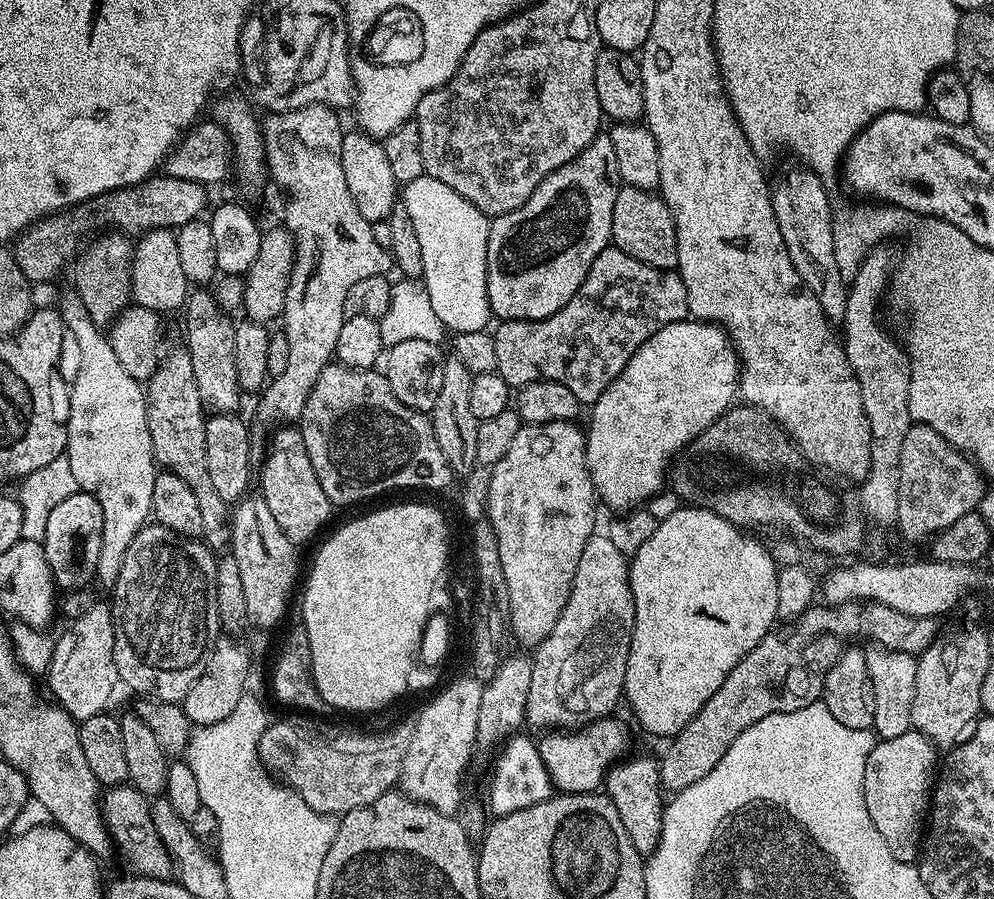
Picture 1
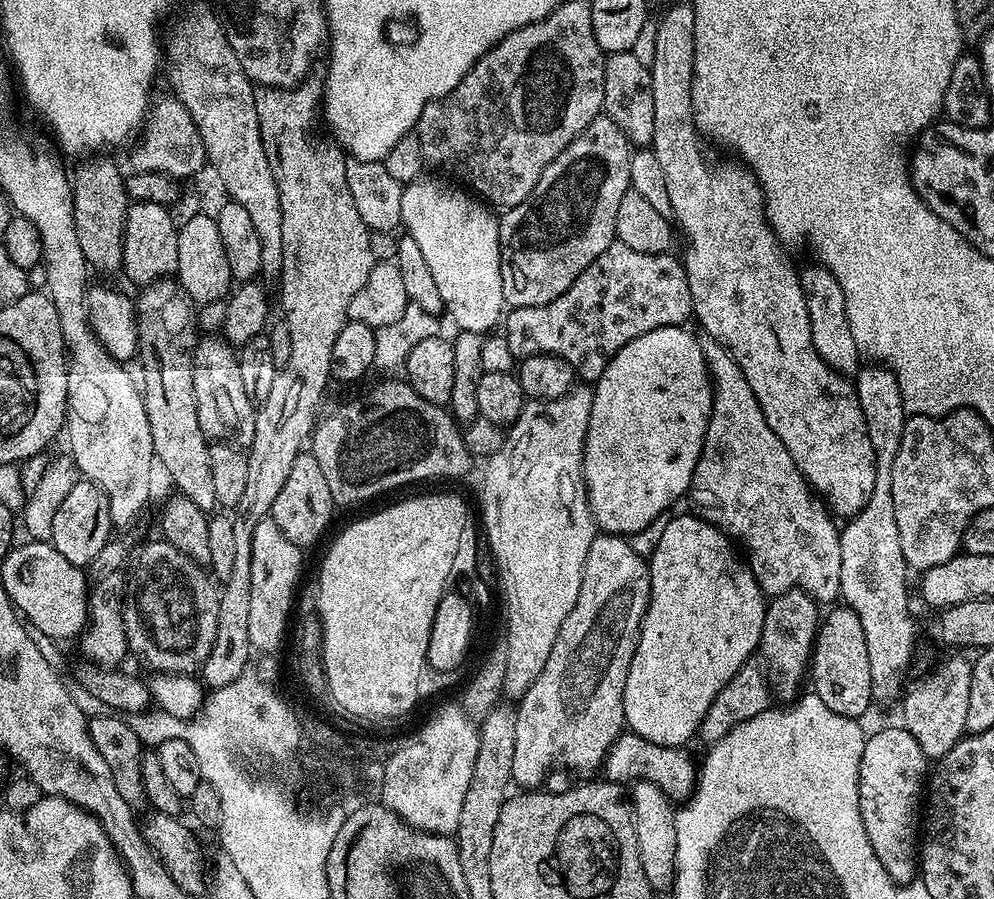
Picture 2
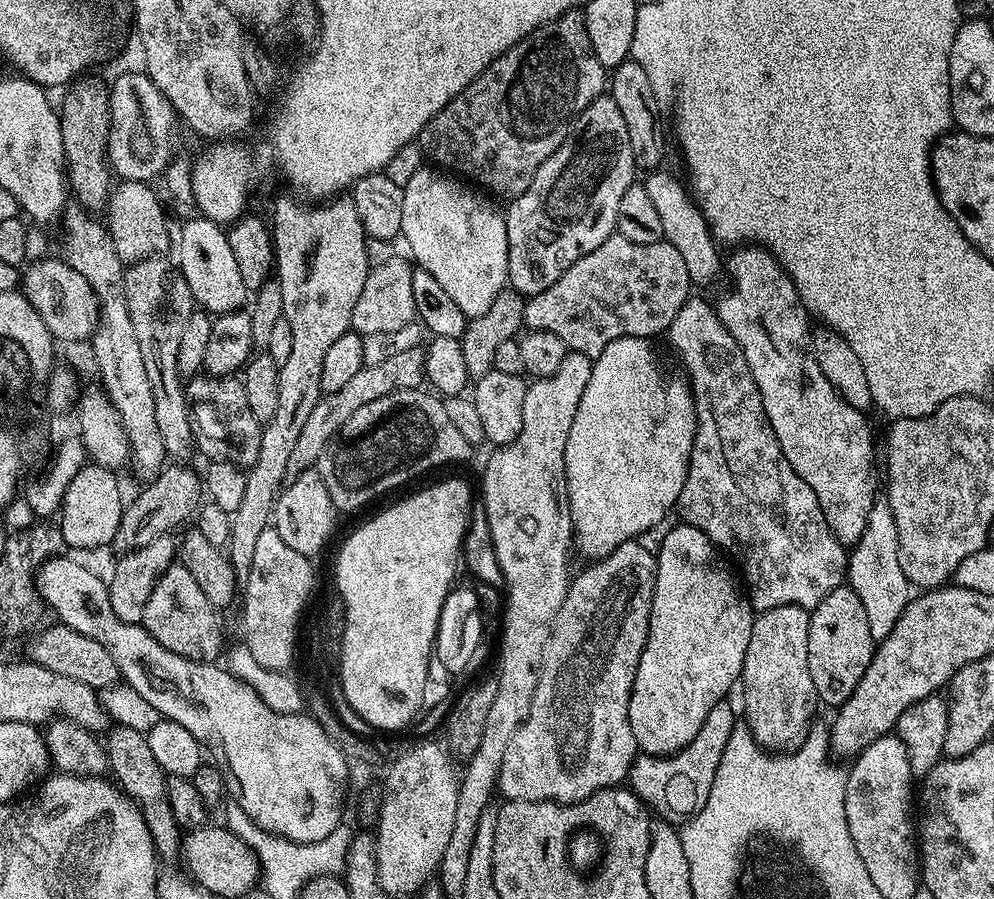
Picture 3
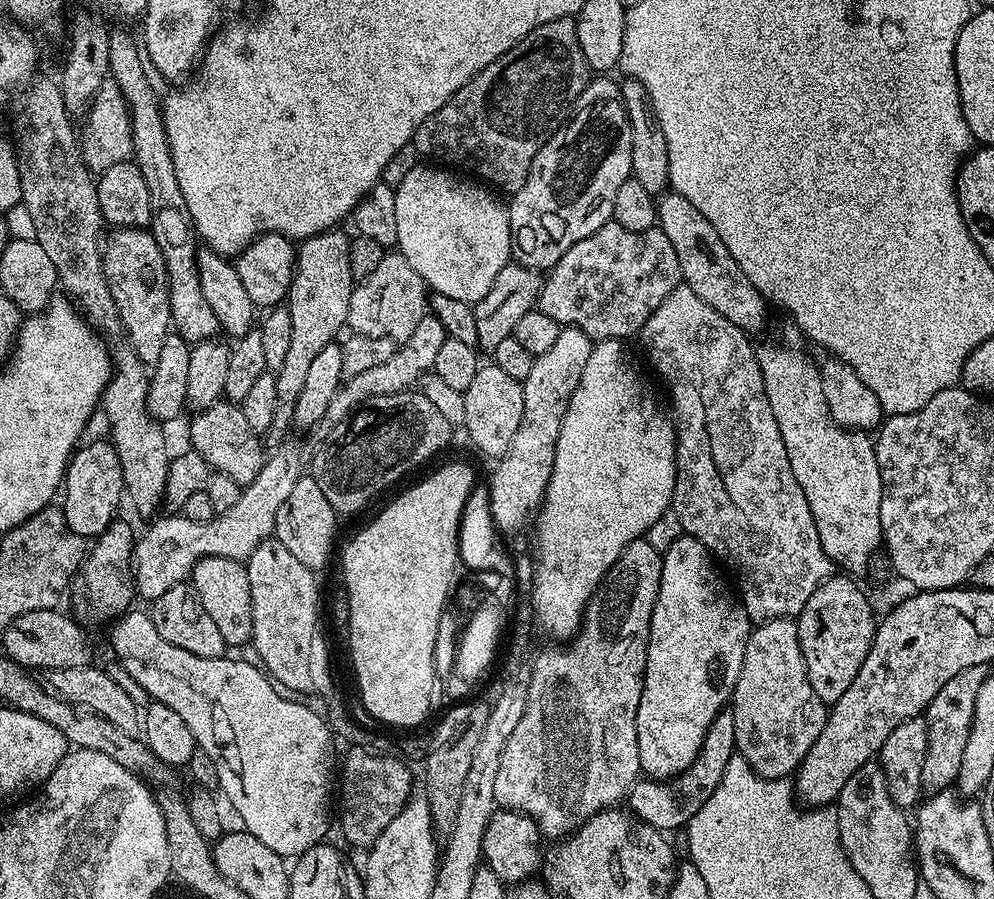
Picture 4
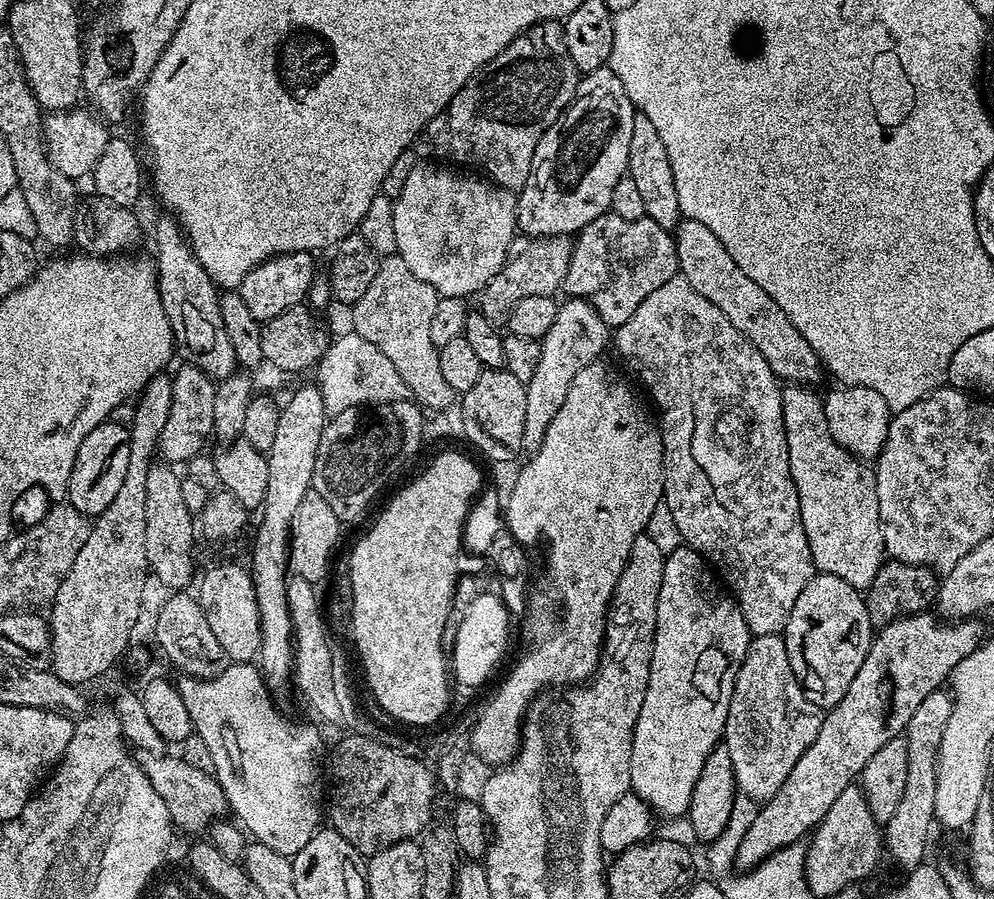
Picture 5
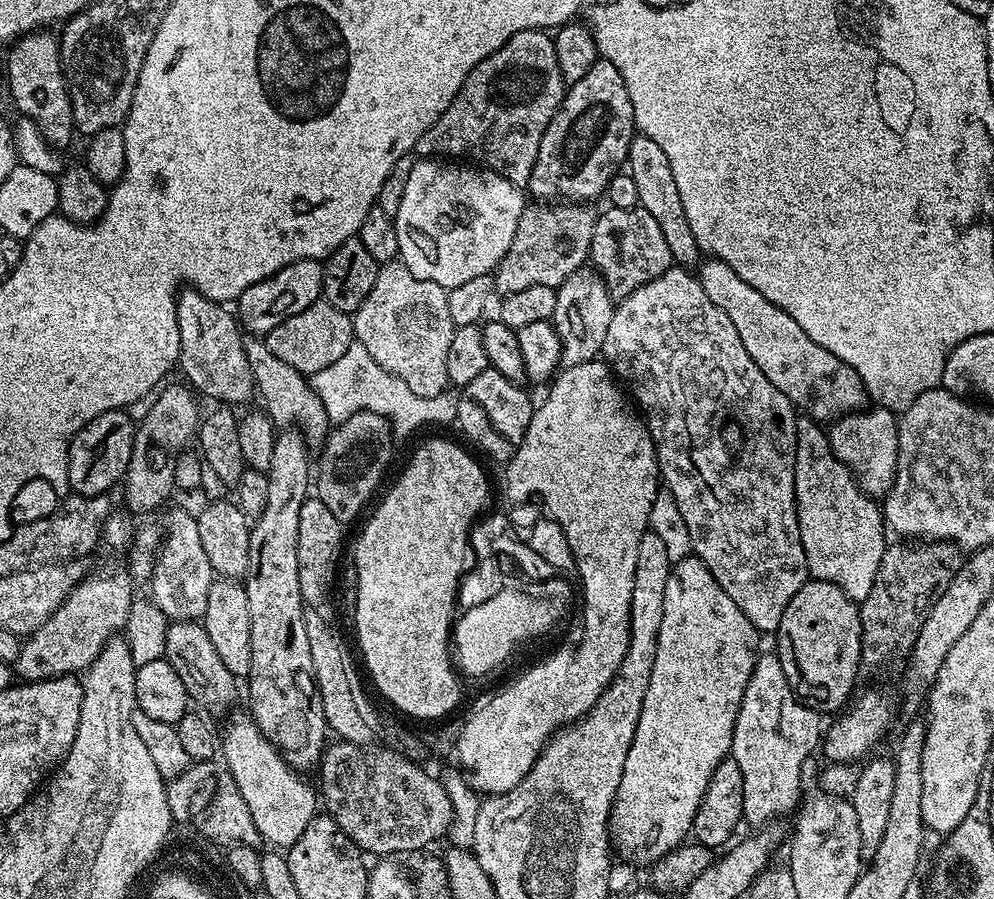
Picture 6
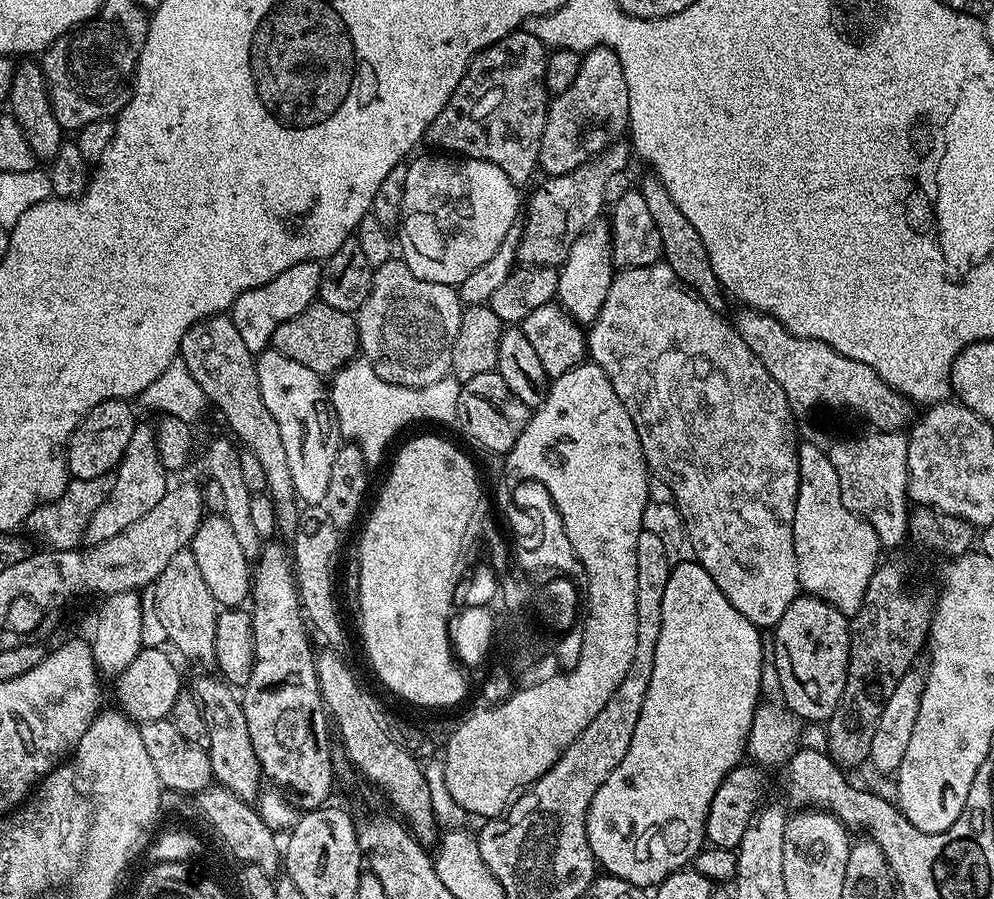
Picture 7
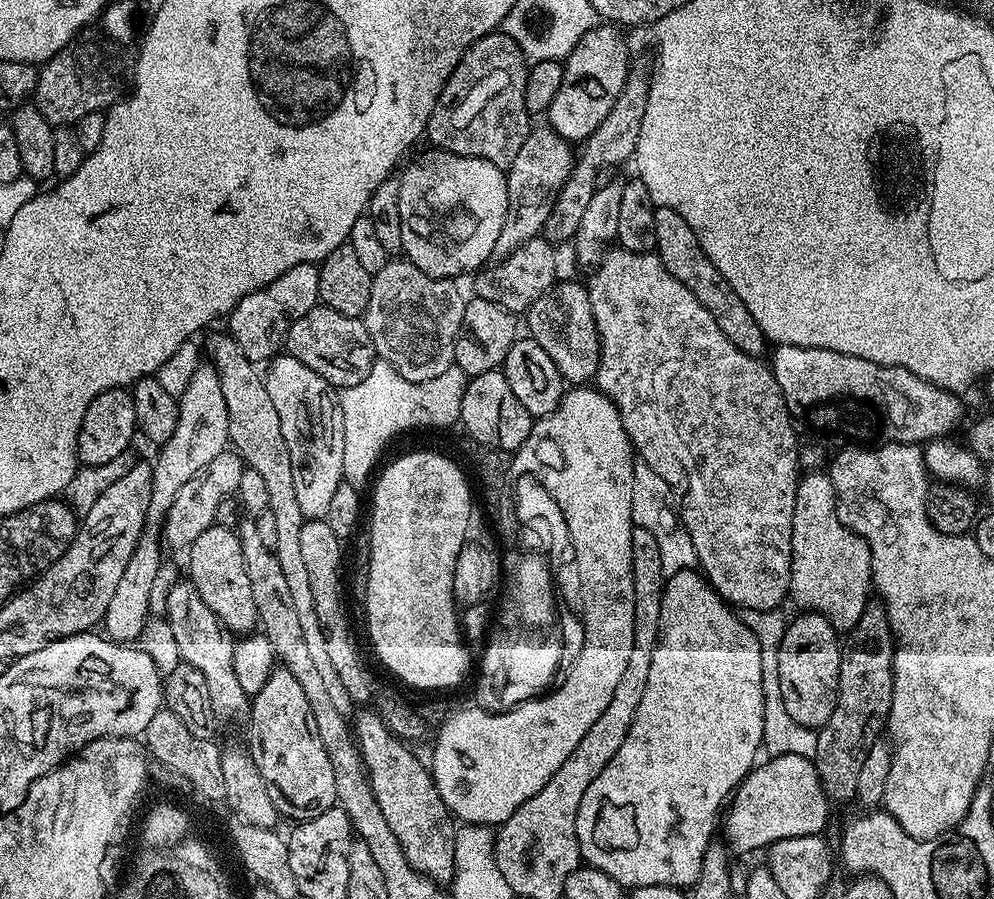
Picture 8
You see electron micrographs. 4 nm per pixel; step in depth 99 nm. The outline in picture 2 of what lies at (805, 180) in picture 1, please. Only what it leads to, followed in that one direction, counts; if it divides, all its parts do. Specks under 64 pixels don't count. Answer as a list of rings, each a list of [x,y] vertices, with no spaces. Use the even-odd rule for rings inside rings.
[[[819,262],[811,263],[805,268],[801,267],[799,274],[810,314],[810,334],[814,350],[818,350],[822,360],[835,372],[841,372],[849,378],[855,377],[862,367],[862,353],[858,342],[854,342],[854,334],[850,334],[850,322],[846,318],[846,296],[842,294],[842,286],[838,286],[838,278],[834,278],[828,268]]]

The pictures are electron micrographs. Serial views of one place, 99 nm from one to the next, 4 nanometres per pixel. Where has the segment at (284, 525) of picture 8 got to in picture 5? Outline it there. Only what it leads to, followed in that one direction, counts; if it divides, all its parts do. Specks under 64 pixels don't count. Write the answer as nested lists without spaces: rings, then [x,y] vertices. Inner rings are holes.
[[[163,214],[156,220],[152,228],[152,240],[156,243],[156,281],[162,298],[162,310],[166,310],[166,318],[170,318],[170,330],[174,348],[184,355],[187,363],[198,366],[212,380],[217,382],[230,378],[237,372],[234,345],[226,335],[226,326],[222,322],[220,309],[221,293],[216,284],[202,270],[202,264],[192,253],[183,228],[176,223],[171,215]]]

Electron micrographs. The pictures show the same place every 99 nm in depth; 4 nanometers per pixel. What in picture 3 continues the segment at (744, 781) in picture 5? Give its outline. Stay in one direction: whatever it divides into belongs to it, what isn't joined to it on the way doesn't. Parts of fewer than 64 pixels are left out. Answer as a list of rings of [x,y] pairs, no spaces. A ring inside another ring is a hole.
[[[774,606],[774,610],[759,613],[753,619],[750,630],[750,646],[746,646],[746,658],[740,671],[739,683],[744,684],[743,723],[752,732],[759,747],[779,754],[795,750],[808,736],[808,729],[813,727],[812,715],[818,709],[818,697],[814,690],[814,678],[810,678],[808,661],[808,639],[810,638],[810,612],[807,608]]]

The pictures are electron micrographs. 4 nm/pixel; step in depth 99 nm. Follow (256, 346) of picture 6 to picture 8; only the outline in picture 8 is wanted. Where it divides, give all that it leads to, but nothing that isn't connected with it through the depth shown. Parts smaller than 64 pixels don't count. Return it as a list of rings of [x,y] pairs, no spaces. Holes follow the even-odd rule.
[[[287,354],[277,355],[267,365],[267,368],[264,385],[270,394],[270,402],[274,402],[274,410],[278,410],[278,422],[281,423],[282,436],[290,452],[294,489],[299,501],[299,509],[309,520],[322,520],[326,510],[330,510],[334,490],[338,490],[338,486],[344,478],[342,450],[346,450],[346,430],[342,426],[342,406],[337,389],[328,384],[326,378],[314,374],[314,370],[310,370],[310,366],[302,366],[302,362],[298,362],[298,358]]]

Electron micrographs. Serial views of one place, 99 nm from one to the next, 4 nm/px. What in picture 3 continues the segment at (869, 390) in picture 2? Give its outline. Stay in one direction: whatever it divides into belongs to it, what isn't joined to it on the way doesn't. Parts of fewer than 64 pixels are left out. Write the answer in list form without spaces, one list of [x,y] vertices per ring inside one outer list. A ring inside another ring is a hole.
[[[876,499],[866,522],[866,530],[862,530],[862,538],[851,545],[846,584],[854,590],[854,594],[858,594],[866,609],[872,639],[877,642],[885,640],[894,630],[898,618],[902,618],[910,599],[910,585],[906,574],[902,574],[902,565],[898,563],[898,526],[894,526],[894,514],[887,499]]]

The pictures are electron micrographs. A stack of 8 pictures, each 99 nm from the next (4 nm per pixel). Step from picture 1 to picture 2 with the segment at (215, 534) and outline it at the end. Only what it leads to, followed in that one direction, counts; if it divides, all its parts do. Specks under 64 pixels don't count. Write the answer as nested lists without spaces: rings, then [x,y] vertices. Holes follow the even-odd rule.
[[[165,278],[147,285],[139,297],[135,297],[136,329],[140,346],[138,361],[144,367],[144,384],[142,380],[142,395],[146,406],[146,418],[150,422],[150,438],[155,459],[168,471],[170,479],[176,483],[175,491],[181,496],[190,497],[203,512],[211,513],[217,507],[214,498],[214,481],[210,474],[209,441],[206,439],[202,426],[198,422],[198,410],[194,398],[194,366],[192,351],[196,349],[198,339],[194,327],[194,305],[190,294],[180,284],[179,279]]]

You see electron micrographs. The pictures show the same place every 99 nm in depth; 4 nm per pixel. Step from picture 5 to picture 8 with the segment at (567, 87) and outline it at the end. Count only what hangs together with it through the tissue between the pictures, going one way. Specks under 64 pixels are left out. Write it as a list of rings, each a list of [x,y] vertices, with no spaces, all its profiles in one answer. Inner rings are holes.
[[[502,30],[478,38],[462,54],[458,66],[445,82],[442,94],[428,119],[426,140],[433,149],[459,156],[482,158],[507,170],[522,150],[530,131],[526,110],[526,82],[529,61],[524,59],[518,42]]]

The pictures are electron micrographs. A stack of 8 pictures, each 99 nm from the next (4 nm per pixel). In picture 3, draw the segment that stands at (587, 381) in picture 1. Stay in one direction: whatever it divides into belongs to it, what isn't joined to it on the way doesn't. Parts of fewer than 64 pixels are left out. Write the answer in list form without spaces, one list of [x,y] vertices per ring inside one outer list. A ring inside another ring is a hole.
[[[613,234],[606,238],[606,242],[602,242],[602,246],[598,246],[598,250],[590,250],[590,254],[578,258],[578,262],[574,262],[574,266],[570,266],[570,270],[566,270],[566,274],[554,282],[554,286],[542,290],[542,294],[525,299],[524,328],[533,332],[558,334],[558,338],[562,338],[571,351],[595,358],[607,344],[614,342],[614,338],[656,338],[659,332],[660,335],[667,333],[668,327],[674,322],[674,314],[682,310],[693,288],[682,254],[678,254],[678,250],[674,250],[667,240],[643,244]]]

